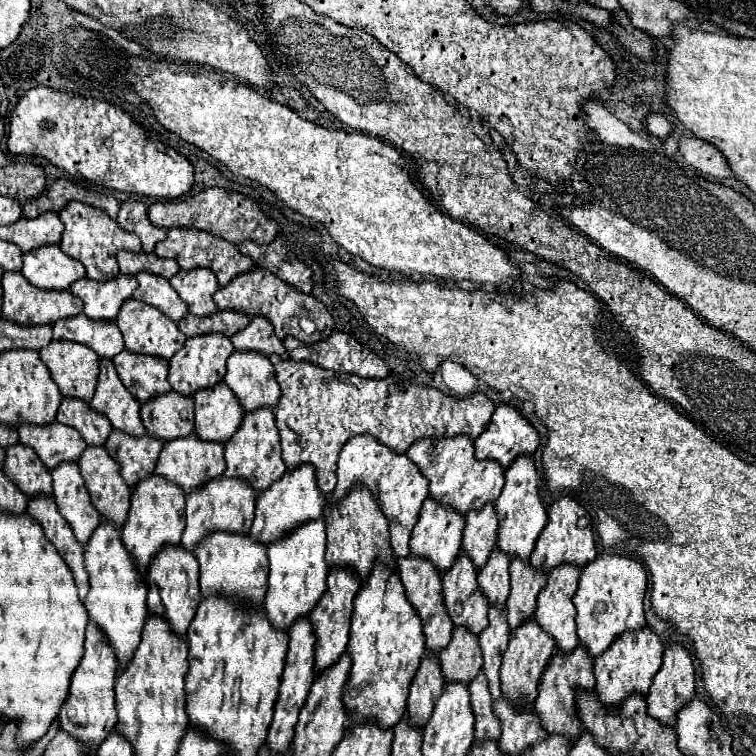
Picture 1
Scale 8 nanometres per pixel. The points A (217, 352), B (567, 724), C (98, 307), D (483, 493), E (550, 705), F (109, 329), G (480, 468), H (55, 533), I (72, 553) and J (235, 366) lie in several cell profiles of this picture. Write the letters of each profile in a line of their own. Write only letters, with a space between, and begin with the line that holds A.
A
B E
C
D G
F
H I
J

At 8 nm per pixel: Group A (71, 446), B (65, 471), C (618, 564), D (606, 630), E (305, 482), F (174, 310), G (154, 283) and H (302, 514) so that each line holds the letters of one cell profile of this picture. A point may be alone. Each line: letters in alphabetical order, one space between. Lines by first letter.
A
B
C D
E H
F G

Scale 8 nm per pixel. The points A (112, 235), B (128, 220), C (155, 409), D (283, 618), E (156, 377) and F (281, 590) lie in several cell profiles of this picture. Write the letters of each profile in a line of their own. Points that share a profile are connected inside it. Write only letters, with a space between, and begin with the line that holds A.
A
B
C
D F
E

